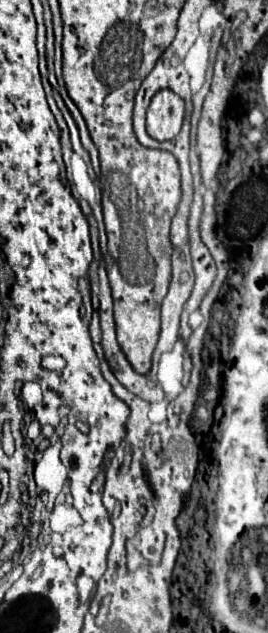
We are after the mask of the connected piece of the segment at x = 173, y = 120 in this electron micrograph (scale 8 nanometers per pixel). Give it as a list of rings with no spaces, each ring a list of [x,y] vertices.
[[[159,90],[147,108],[147,134],[155,140],[175,138],[181,130],[183,114],[183,100],[173,90]]]

